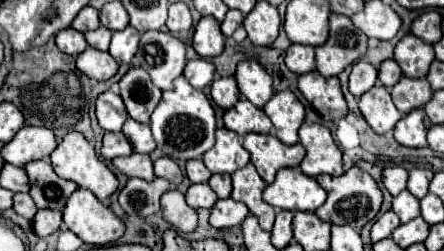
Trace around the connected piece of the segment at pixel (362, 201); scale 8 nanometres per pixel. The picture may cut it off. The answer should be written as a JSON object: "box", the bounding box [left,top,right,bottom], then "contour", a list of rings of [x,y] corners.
{"box":[315,168,383,232],"contour":[[[351,168],[343,176],[321,174],[321,176],[317,176],[317,182],[327,192],[325,204],[319,206],[317,212],[315,212],[323,222],[329,222],[329,224],[349,224],[349,226],[353,226],[359,232],[367,222],[371,222],[379,214],[383,196],[381,196],[381,190],[379,190],[377,182],[365,170]]]}

